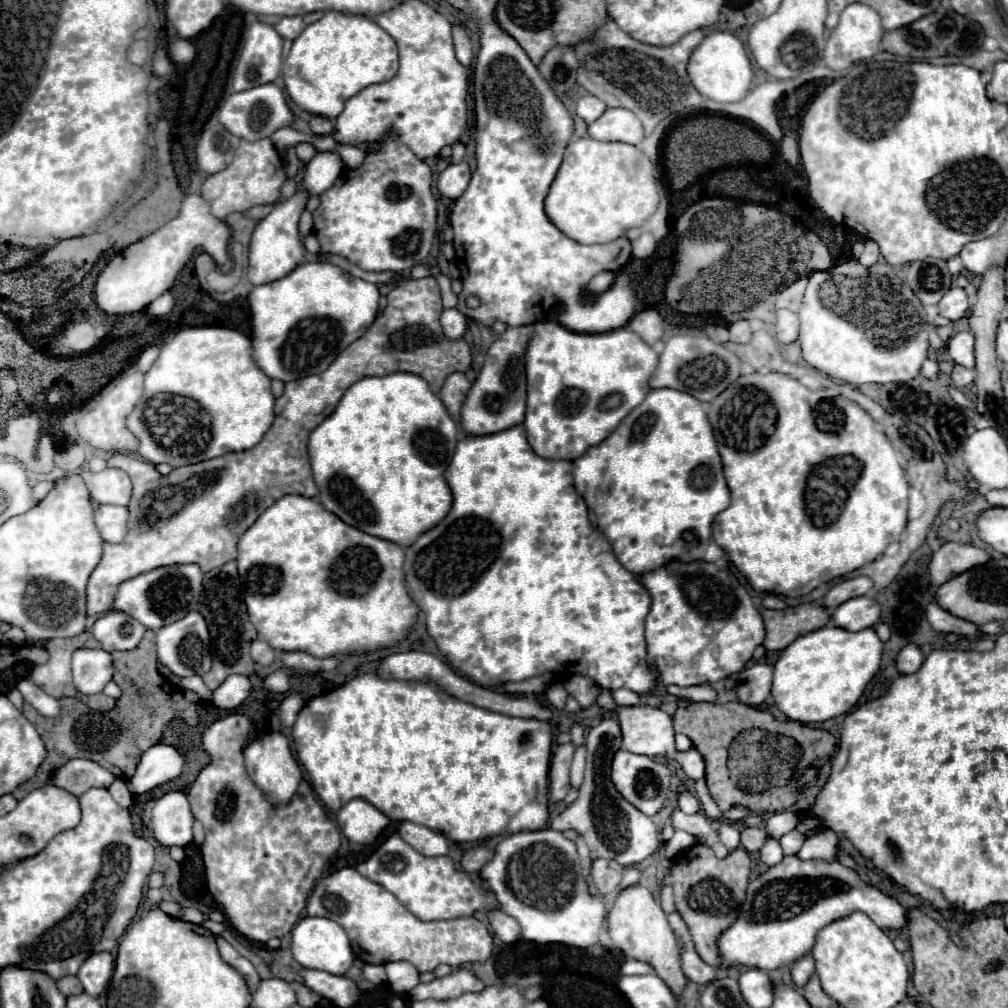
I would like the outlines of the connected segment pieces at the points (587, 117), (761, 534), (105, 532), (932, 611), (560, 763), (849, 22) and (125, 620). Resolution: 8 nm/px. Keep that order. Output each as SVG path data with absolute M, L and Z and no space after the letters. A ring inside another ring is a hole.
M584 95L578 99L578 107L576 107L576 115L580 119L584 119L588 125L594 123L602 113L606 111L606 103L600 101L594 95Z
M770 373L770 375L744 375L728 391L720 393L708 409L708 419L714 429L714 437L718 443L718 451L724 465L724 477L728 483L728 489L732 493L732 503L728 509L716 515L712 523L712 539L716 545L720 545L730 561L736 565L736 569L748 579L754 591L760 593L774 593L774 595L786 595L786 597L802 597L808 595L812 589L816 589L820 583L828 583L836 577L848 575L854 569L860 569L862 565L874 561L880 557L886 547L900 539L902 531L906 529L906 511L908 511L908 483L904 479L904 469L896 461L896 453L892 449L892 443L884 433L878 433L874 419L860 409L856 403L848 401L842 395L832 395L828 389L812 391L804 387L800 381L782 375L782 373Z
M98 505L94 511L94 521L100 537L108 543L122 543L126 535L128 509L118 505Z
M930 603L926 609L926 617L928 623L940 631L940 633L956 633L960 637L980 637L980 627L974 623L968 623L966 619L954 617L948 611L944 611L942 607L938 607L936 603Z
M558 745L554 755L552 755L552 763L550 763L550 771L548 771L548 787L550 787L550 801L558 803L566 797L568 789L570 789L570 781L568 781L568 771L570 771L570 763L574 757L574 747L568 745Z
M852 3L848 5L842 15L840 15L840 23L836 25L836 29L832 29L828 43L824 47L824 63L830 69L846 69L856 61L862 59L872 59L878 51L880 51L880 39L882 39L882 23L880 23L880 15L876 15L876 11L872 11L872 7L864 5L864 3Z
M112 611L92 625L92 635L102 643L102 649L108 653L134 649L144 633L146 627L142 623L120 611Z

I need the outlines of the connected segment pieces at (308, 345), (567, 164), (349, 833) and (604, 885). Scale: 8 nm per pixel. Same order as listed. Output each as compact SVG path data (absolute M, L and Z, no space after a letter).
M328 261L298 265L290 275L250 291L252 355L258 367L280 381L294 381L328 369L340 351L356 341L378 315L380 291Z
M582 137L566 147L560 171L546 195L546 215L564 235L578 243L610 243L626 235L628 229L642 227L642 223L654 215L660 203L658 175L660 167L652 163L638 147L620 141L596 141L592 137Z
M352 799L338 811L338 825L348 841L372 845L390 819L364 799Z
M596 859L592 863L592 885L602 895L612 895L624 875L624 867L612 859Z

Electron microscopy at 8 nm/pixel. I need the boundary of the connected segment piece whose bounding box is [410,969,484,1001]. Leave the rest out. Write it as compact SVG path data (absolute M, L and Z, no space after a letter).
M458 969L442 979L434 979L430 983L420 983L410 991L412 999L436 999L436 1001L448 1001L456 999L464 993L480 993L484 989L484 983L470 975L466 969Z

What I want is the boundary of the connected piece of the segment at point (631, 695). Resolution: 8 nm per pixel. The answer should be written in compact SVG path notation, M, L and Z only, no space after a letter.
M618 689L618 691L612 691L612 697L618 705L638 705L640 703L640 695L630 691L630 689Z

